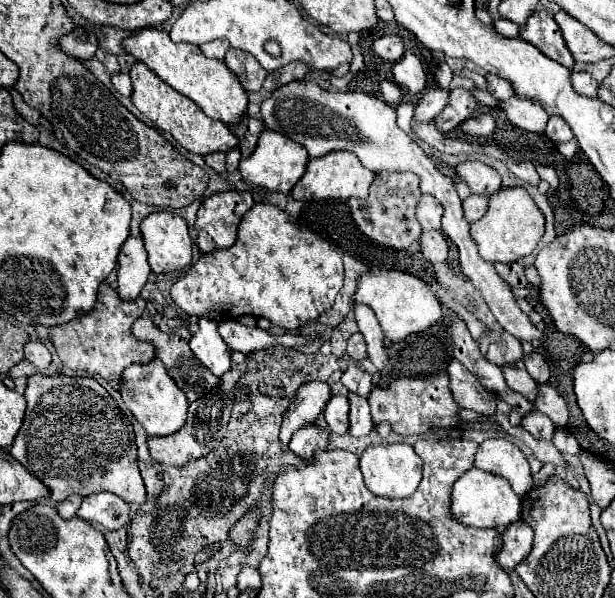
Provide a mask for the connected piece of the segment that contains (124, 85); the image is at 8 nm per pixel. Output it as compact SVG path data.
M125 73L113 75L113 87L115 87L121 95L125 95L125 97L131 97L131 93L133 93L131 79L129 79L129 75L125 75Z

